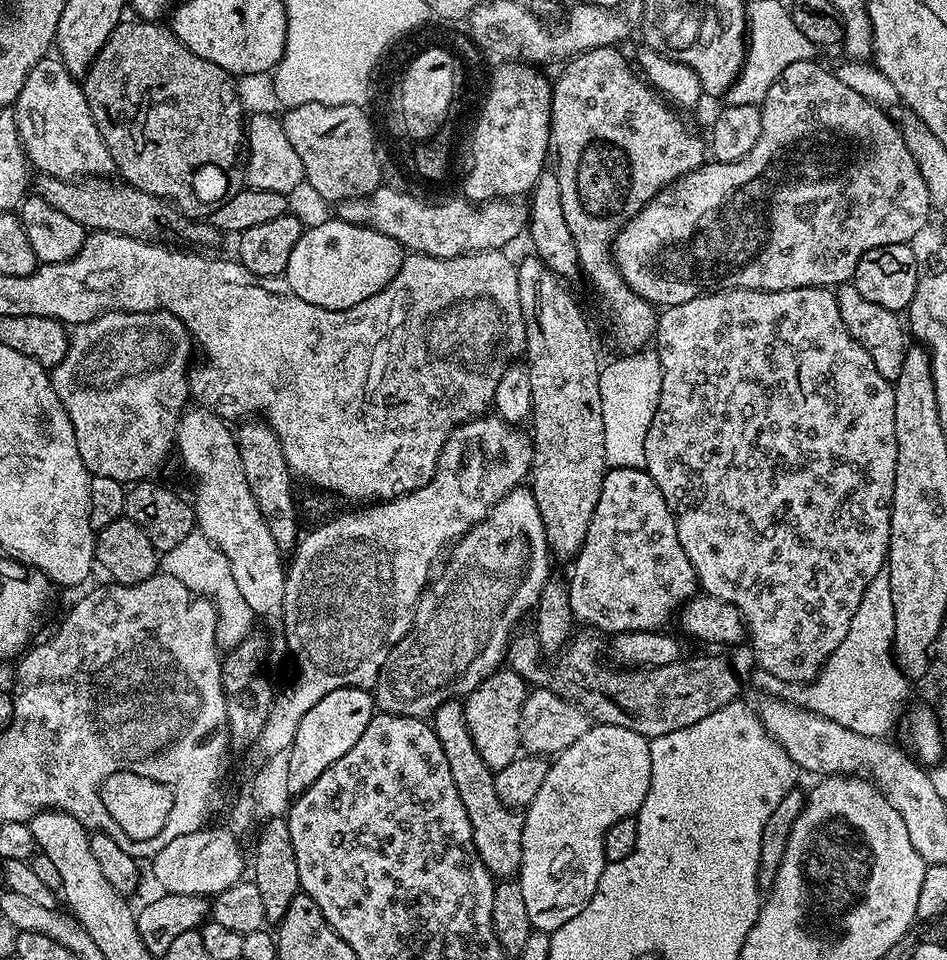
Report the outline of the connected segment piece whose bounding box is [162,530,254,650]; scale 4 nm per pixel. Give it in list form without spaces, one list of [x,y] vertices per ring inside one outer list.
[[[194,530],[174,550],[163,553],[162,570],[191,592],[206,596],[216,608],[216,640],[221,649],[227,650],[238,646],[248,637],[254,628],[254,617],[250,606],[246,606],[246,598],[238,591],[234,582],[234,574],[230,574],[230,562],[226,562],[226,554],[212,545],[199,530]]]

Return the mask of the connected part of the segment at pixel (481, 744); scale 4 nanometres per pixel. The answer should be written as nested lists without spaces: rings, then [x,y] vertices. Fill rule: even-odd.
[[[504,666],[490,673],[468,696],[463,697],[464,721],[472,735],[478,754],[493,773],[501,772],[521,755],[520,715],[529,685],[511,668]]]

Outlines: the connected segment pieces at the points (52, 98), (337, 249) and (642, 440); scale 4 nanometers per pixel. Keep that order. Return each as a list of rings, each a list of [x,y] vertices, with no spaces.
[[[45,58],[32,67],[16,99],[14,115],[20,141],[24,144],[24,155],[28,157],[31,167],[37,173],[56,176],[59,180],[76,180],[104,178],[113,171],[110,150],[106,142],[102,142],[102,134],[99,133],[98,126],[90,114],[90,106],[86,102],[81,81],[69,74],[59,58]]]
[[[339,218],[305,227],[304,233],[286,262],[284,279],[290,290],[314,306],[342,310],[366,302],[396,277],[406,250],[394,238],[361,224],[350,224]]]
[[[645,346],[639,350],[629,351],[620,355],[618,360],[612,360],[603,365],[600,370],[600,381],[598,390],[602,394],[602,430],[606,430],[606,462],[609,468],[644,468],[646,462],[646,434],[650,430],[650,422],[654,422],[654,410],[658,410],[658,398],[662,394],[662,370],[660,369],[660,359],[655,347]]]

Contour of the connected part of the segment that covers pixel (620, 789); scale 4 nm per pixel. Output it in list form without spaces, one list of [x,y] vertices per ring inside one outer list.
[[[593,723],[578,742],[557,752],[549,763],[546,778],[542,786],[538,786],[538,794],[534,794],[523,813],[522,862],[518,879],[533,929],[549,934],[556,932],[566,926],[574,914],[582,914],[591,900],[604,873],[606,830],[622,818],[635,817],[646,798],[646,790],[650,790],[652,767],[648,741],[649,737],[634,734],[634,730],[626,730],[626,726]]]

